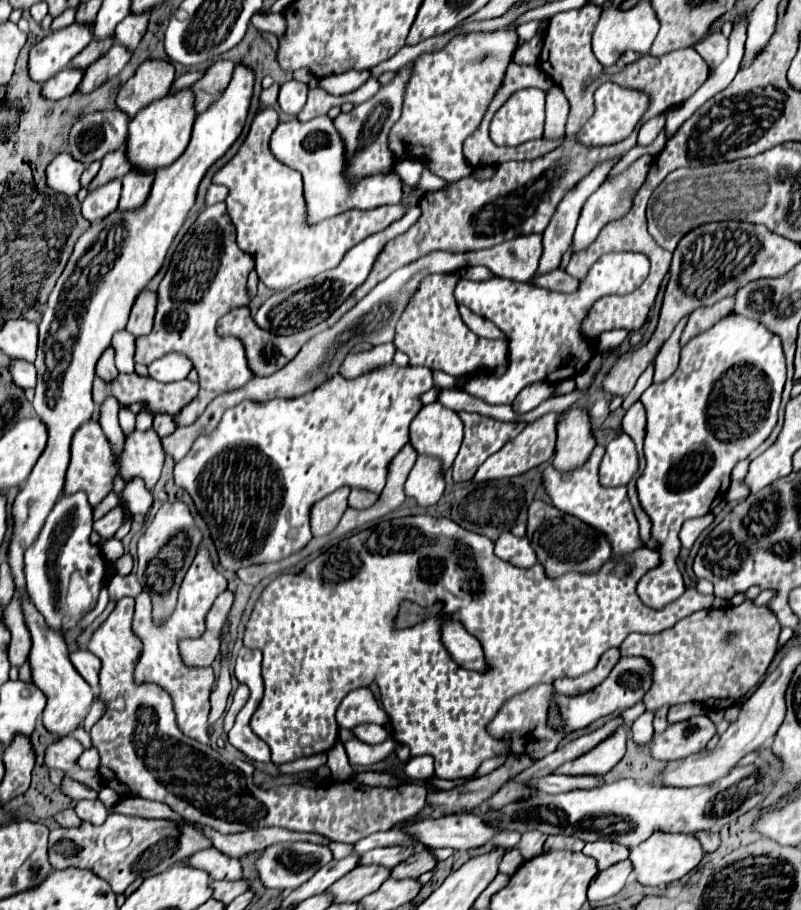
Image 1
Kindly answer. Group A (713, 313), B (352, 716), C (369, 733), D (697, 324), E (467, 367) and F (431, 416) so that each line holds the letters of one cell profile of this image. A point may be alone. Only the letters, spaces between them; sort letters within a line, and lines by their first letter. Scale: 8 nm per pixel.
A D
B
C
E
F

